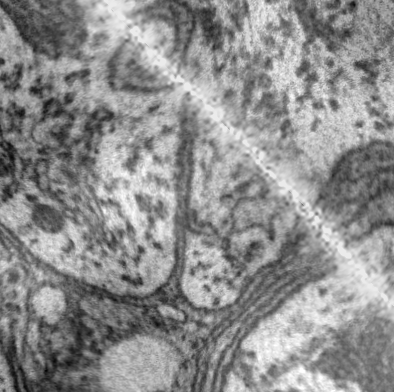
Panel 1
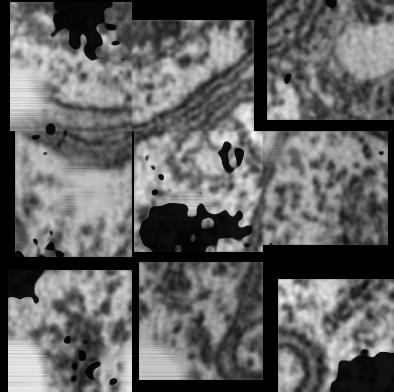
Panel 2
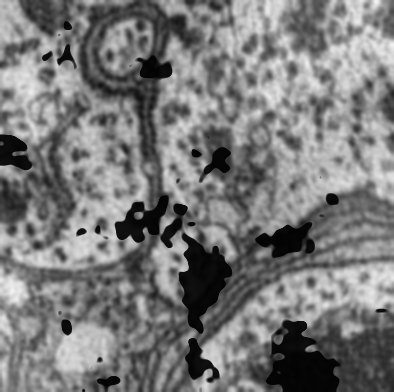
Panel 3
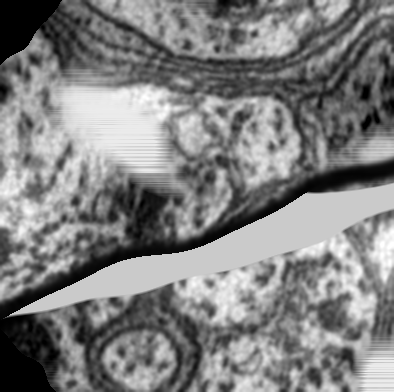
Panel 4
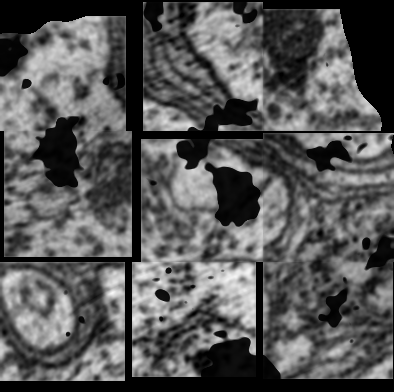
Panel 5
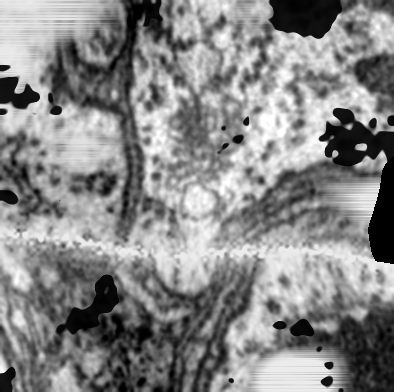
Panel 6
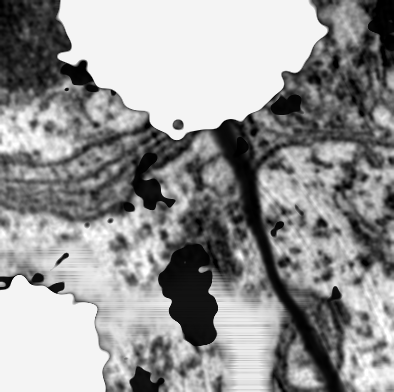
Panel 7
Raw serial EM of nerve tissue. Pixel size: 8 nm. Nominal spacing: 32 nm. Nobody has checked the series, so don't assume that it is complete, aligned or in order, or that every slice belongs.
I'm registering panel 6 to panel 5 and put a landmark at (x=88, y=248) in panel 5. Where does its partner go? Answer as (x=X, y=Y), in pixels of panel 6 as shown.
(x=147, y=94)

